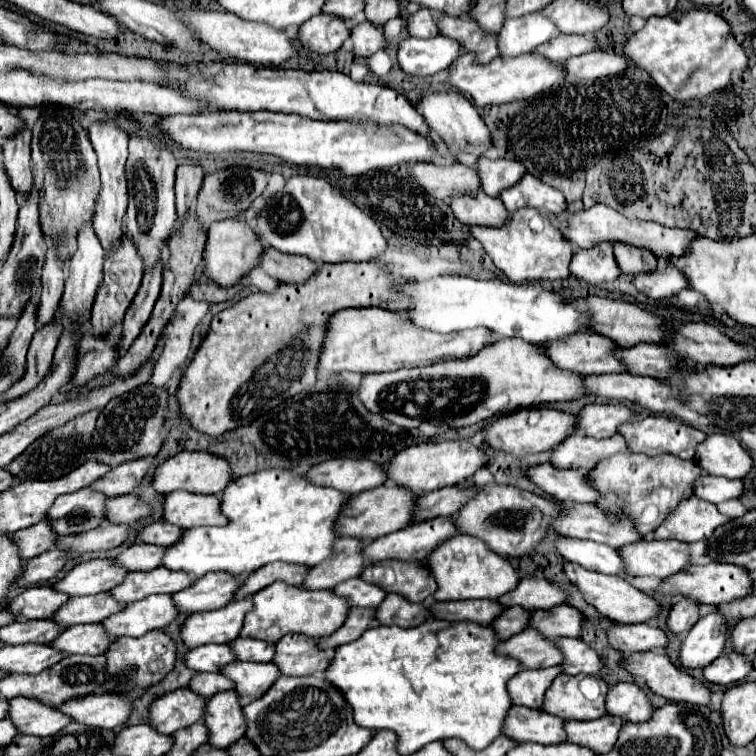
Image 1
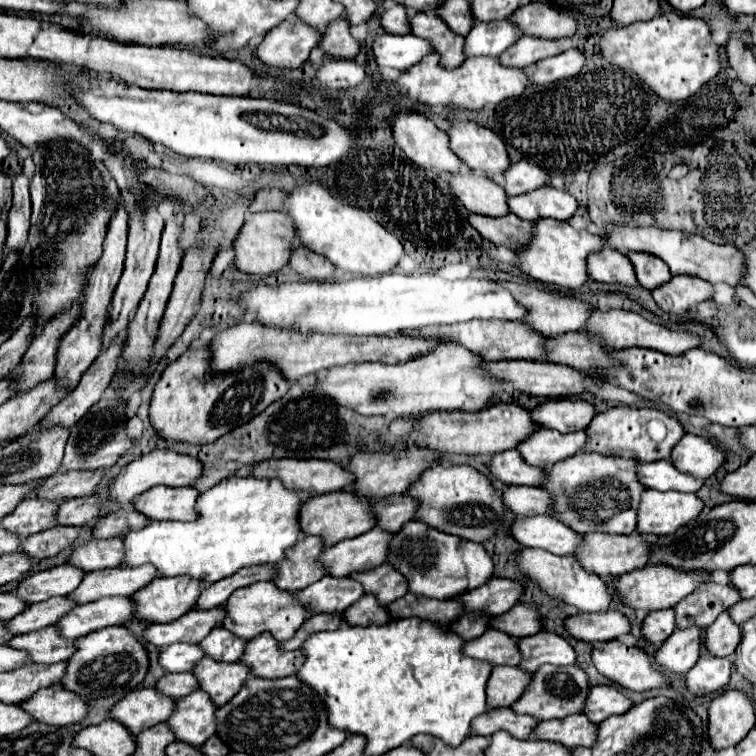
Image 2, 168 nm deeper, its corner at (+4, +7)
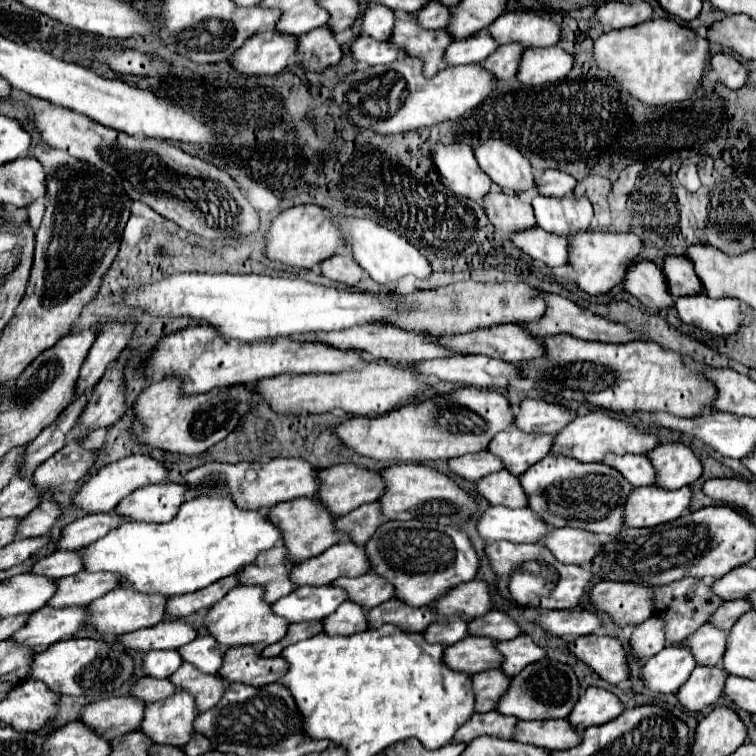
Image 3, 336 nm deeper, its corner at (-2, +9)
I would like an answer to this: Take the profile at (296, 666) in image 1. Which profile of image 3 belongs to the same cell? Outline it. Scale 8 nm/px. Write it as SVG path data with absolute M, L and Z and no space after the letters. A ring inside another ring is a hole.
M251 646L229 648L223 654L223 664L217 672L225 682L241 682L253 688L261 688L279 682L287 672L283 658L259 658L259 652Z

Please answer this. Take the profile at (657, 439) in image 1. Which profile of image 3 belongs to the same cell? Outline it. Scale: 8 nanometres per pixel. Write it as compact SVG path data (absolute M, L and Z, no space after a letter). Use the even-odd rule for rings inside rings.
M593 410L585 416L575 416L575 420L571 420L563 430L559 430L553 436L553 446L551 446L549 454L569 456L569 458L575 458L579 462L601 462L603 454L609 454L609 452L615 452L615 454L647 454L657 444L659 444L659 440L655 436L637 432L629 422L613 418L603 410Z

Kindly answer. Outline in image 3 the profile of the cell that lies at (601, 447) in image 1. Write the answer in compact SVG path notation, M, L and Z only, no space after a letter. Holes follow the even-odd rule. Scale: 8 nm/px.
M513 426L495 434L495 438L491 438L487 450L491 454L495 454L503 464L505 470L521 476L529 466L533 466L535 462L539 462L541 458L545 458L551 450L551 442L553 436L549 434L519 434L519 430L515 430Z

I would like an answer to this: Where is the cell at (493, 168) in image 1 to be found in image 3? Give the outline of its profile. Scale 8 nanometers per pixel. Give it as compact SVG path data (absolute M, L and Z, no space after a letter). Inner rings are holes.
M545 170L541 178L537 178L537 192L543 196L555 196L563 198L567 194L573 194L577 186L577 180L571 174L563 174L559 170Z

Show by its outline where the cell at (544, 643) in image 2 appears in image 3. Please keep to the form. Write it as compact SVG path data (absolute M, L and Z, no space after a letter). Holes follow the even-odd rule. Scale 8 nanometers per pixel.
M521 634L515 640L497 642L497 650L503 654L503 662L499 670L507 676L515 676L519 674L519 670L523 670L523 666L545 658L545 650L533 644L531 636L527 634Z

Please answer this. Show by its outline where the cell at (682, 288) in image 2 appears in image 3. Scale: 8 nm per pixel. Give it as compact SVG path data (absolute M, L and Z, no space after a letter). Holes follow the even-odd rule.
M697 294L687 298L677 298L675 308L685 324L697 326L715 336L725 336L725 338L733 336L741 326L739 320L741 302L735 298L713 300L707 294Z

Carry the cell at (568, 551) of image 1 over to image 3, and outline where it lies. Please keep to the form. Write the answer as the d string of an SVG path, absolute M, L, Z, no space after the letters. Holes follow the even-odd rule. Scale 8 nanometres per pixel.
M489 506L477 518L477 532L485 542L539 542L539 536L547 534L547 530L547 524L527 508L511 510L503 506Z

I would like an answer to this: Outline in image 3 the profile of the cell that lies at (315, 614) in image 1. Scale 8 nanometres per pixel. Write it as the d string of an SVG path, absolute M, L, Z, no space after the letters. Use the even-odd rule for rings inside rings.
M235 586L229 590L219 602L215 602L205 616L205 628L207 632L223 646L269 646L273 642L279 642L283 634L287 632L287 622L283 618L275 618L271 614L271 606L263 600L263 588L261 586Z

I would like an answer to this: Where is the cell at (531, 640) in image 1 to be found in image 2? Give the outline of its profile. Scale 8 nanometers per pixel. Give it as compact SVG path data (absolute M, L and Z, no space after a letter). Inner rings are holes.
M489 628L485 636L467 642L465 654L473 658L489 660L491 664L509 664L509 666L519 666L523 660L519 652L519 640L495 628Z

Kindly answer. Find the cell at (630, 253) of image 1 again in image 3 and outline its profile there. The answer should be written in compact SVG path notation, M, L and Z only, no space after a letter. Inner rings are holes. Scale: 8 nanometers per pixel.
M677 256L677 258L667 258L667 262L663 262L663 272L667 276L669 282L669 290L675 298L679 296L695 296L695 294L703 294L705 288L699 280L699 276L693 270L693 262L685 256Z

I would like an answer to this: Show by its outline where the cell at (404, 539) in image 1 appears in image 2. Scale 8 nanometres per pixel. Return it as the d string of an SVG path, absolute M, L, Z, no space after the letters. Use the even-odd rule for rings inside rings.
M373 528L357 538L341 540L339 544L325 550L325 564L329 564L329 574L349 576L353 572L369 570L385 562L389 554L393 532L383 528Z

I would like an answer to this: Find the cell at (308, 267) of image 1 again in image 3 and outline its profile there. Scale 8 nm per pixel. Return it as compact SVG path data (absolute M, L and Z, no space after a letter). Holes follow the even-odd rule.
M349 252L329 258L327 262L321 264L321 270L325 278L333 282L341 282L345 286L357 286L359 280L363 278L363 268L353 260Z

